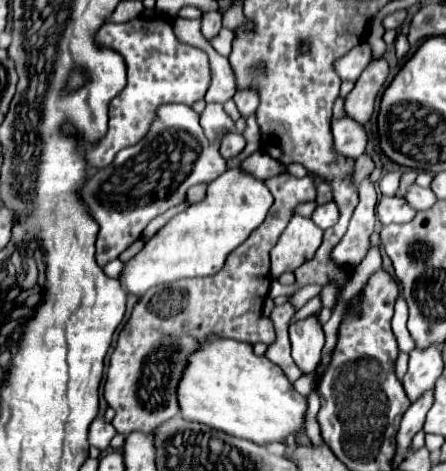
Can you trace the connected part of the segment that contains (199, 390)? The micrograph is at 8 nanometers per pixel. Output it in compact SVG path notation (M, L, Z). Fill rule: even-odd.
M208 336L196 352L192 352L186 360L186 368L176 386L176 400L180 406L180 414L186 420L206 424L220 432L226 432L236 438L252 440L256 444L266 442L286 442L294 438L298 430L304 430L304 414L306 414L306 398L300 396L294 386L286 380L284 372L266 360L266 356L256 356L252 352L252 344L240 340L228 340L220 336Z

